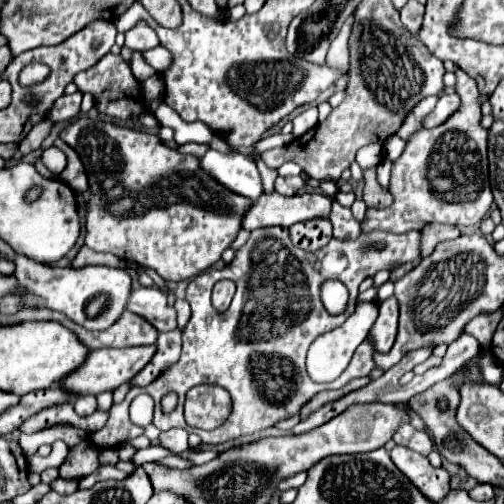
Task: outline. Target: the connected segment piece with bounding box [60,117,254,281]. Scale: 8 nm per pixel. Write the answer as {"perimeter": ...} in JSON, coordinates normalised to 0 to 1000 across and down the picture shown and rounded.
{"perimeter":[[[159,232],[119,264],[119,276],[127,276],[159,308],[179,363],[167,486],[187,498],[226,502],[246,518],[294,526],[329,558],[385,554],[437,518],[440,498],[460,486],[480,454],[484,427],[504,407],[504,399],[492,391],[437,367],[413,339],[397,331],[393,312],[361,308],[349,292],[317,284],[310,268]]]}

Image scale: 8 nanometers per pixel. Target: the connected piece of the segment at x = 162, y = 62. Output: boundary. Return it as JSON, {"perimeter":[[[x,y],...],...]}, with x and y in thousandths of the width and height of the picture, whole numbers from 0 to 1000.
{"perimeter":[[[313,89],[313,93],[298,97],[298,101],[286,101],[286,117],[290,117],[294,129],[302,129],[313,145],[325,145],[325,141],[337,137],[337,129],[341,129],[341,109],[337,109],[337,101],[329,101],[329,93],[321,93],[321,89]]]}

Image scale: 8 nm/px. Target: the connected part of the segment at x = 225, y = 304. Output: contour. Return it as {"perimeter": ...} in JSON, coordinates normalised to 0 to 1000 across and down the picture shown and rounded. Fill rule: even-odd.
{"perimeter":[[[460,558],[458,563],[433,563],[421,579],[421,605],[425,605],[437,621],[444,621],[444,617],[456,609],[456,597],[460,597],[466,579],[468,565]]]}

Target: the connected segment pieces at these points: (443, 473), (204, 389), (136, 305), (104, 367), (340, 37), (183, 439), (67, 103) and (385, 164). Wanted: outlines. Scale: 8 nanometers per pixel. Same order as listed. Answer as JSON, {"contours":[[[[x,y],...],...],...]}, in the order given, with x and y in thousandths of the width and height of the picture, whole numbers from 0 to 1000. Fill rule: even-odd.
{"contours":[[[[806,887],[778,891],[778,915],[786,927],[849,986],[865,998],[877,994],[893,974],[893,942],[885,931],[865,931],[853,915]]],[[[433,764],[381,768],[365,800],[369,839],[389,851],[421,855],[452,831],[456,804],[456,784]]],[[[266,569],[254,601],[254,617],[294,633],[313,657],[349,653],[349,613],[333,605],[329,585],[313,569]]],[[[306,685],[183,696],[179,712],[163,724],[163,736],[147,736],[147,744],[139,752],[127,752],[123,764],[131,764],[131,772],[159,780],[159,784],[194,784],[202,776],[226,776],[230,768],[238,768],[242,760],[254,760],[270,740],[290,728],[302,716],[306,700],[310,700]]],[[[694,30],[694,34],[687,38],[679,50],[679,58],[675,58],[675,65],[667,69],[663,85],[655,89],[655,101],[651,101],[651,113],[647,113],[647,121],[651,121],[659,133],[675,137],[679,145],[690,141],[690,77],[694,77],[698,46],[702,46],[698,38],[702,38],[702,30]]],[[[337,851],[317,863],[317,883],[345,899],[369,895],[373,891],[373,859],[365,851]]],[[[147,185],[147,188],[123,188],[103,220],[99,220],[99,236],[111,244],[111,240],[139,240],[147,232],[155,232],[159,224],[159,204],[163,204],[163,185]]],[[[762,315],[746,331],[746,351],[750,351],[750,363],[758,367],[758,375],[770,375],[770,363],[774,363],[774,331],[778,331],[778,319],[774,315]]]]}

